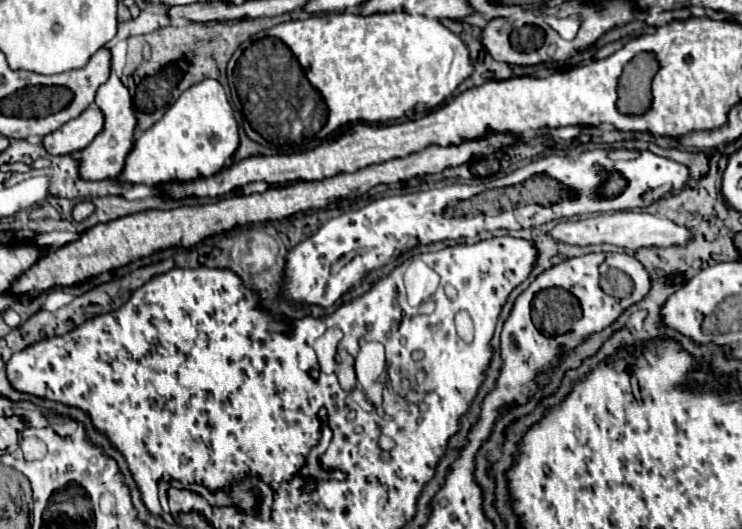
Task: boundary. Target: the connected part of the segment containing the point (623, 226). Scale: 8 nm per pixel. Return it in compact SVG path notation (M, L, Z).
M622 210L612 214L594 214L580 220L566 220L560 222L552 232L554 240L560 240L564 244L578 244L578 246L590 246L590 244L614 244L622 248L668 248L668 246L686 246L692 242L692 230L686 226L680 226L668 218L660 218L648 212L634 212L634 210Z

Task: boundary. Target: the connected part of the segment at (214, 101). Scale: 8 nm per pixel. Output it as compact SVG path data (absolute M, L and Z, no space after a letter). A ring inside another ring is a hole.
M204 78L204 82L198 82L180 94L168 112L152 128L138 136L132 152L128 154L120 180L160 186L172 180L182 182L198 176L212 176L232 162L238 144L238 122L222 84L218 80Z

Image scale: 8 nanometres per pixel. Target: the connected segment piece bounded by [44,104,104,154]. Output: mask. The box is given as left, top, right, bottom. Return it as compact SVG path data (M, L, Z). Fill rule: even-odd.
M92 104L78 118L66 122L60 130L48 134L44 138L44 148L50 154L72 154L84 150L104 130L104 114Z

